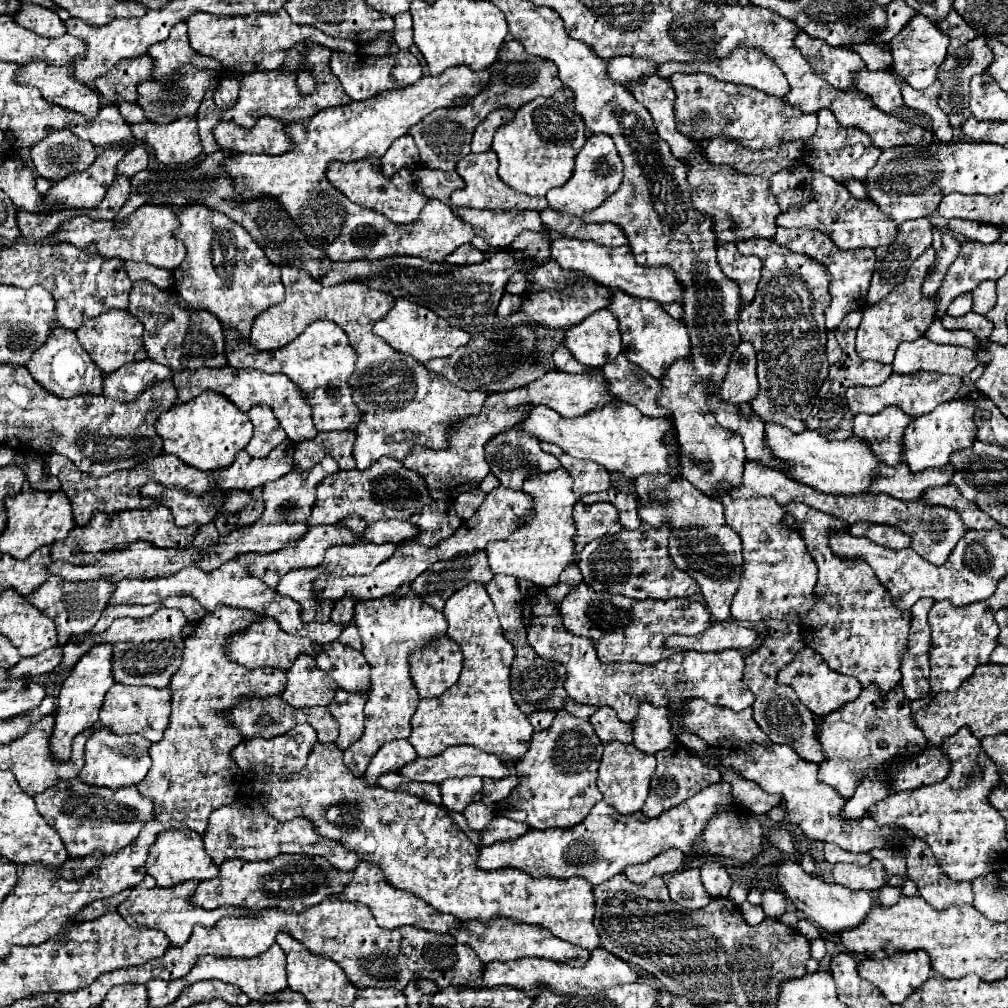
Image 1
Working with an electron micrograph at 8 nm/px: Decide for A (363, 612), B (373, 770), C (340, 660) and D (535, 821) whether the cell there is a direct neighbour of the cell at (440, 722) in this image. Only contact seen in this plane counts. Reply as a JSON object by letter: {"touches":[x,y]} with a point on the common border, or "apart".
{"A":{"touches":[411,718]},"B":{"touches":[412,746]},"C":"apart","D":{"touches":[527,748]}}

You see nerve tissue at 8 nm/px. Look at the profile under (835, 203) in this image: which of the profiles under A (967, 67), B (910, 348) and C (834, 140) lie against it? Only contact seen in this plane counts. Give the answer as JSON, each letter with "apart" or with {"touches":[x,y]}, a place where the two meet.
{"A":"apart","B":"apart","C":{"touches":[830,176]}}

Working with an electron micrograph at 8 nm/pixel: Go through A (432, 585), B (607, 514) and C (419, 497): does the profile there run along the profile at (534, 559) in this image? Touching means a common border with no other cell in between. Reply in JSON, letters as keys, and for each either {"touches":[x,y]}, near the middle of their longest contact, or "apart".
{"A":{"touches":[489,562]},"B":{"touches":[575,531]},"C":"apart"}

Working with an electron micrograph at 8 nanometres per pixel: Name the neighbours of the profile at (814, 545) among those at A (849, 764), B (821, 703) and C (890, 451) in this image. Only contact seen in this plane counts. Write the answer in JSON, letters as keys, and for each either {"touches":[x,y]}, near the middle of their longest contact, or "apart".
{"A":{"touches":[878,691]},"B":{"touches":[830,667]},"C":"apart"}

